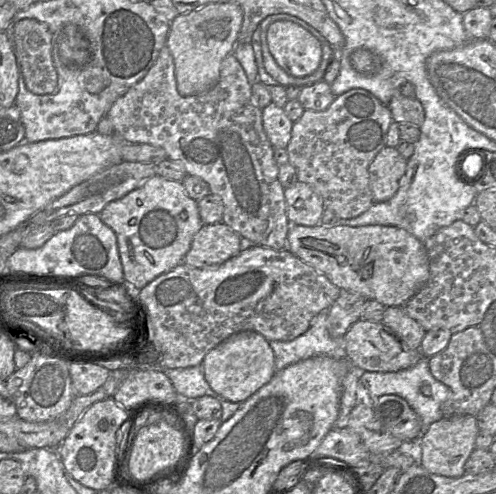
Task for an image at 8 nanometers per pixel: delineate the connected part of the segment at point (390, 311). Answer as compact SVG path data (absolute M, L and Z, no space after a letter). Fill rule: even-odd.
M387 307L381 323L391 329L409 349L419 350L426 331L406 314L403 307Z

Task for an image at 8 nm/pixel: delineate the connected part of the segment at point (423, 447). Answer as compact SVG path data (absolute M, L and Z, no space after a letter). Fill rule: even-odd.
M471 415L444 417L432 423L420 440L418 463L433 474L451 478L462 477L465 474L465 463L476 448L478 432L476 417Z

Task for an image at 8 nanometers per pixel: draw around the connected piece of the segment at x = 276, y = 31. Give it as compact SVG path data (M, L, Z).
M289 20L270 24L267 41L277 63L290 75L312 74L322 60L322 46L308 30Z

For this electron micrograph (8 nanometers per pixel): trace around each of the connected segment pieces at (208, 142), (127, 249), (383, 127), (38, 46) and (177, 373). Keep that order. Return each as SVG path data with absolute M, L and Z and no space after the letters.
M165 45L161 49L155 64L151 67L148 73L139 82L134 84L122 97L117 99L105 117L111 120L116 133L126 142L150 144L152 146L162 147L166 151L168 159L182 162L188 175L197 176L205 180L210 186L211 194L219 195L222 198L224 204L222 222L238 233L241 238L249 240L256 246L269 247L274 250L285 250L287 248L290 221L287 216L287 206L284 194L285 189L279 181L280 166L278 166L274 159L274 147L264 131L262 109L253 103L252 85L250 84L243 67L233 53L226 56L222 61L220 78L213 88L203 94L181 96L177 90L174 59L168 46Z
M159 175L107 204L99 216L116 234L124 282L139 290L183 263L194 236L204 225L198 202L188 196L182 182Z
M351 89L335 98L324 111L306 110L294 122L287 146L289 163L297 171L298 180L309 184L322 198L325 210L333 211L341 219L352 219L367 211L373 204L369 182L369 166L386 145L393 118L388 106L364 89Z
M23 19L14 27L15 55L29 91L38 95L59 90L52 59L52 33L48 25L35 19Z
M201 364L189 368L164 370L181 399L195 400L202 396L211 396L224 400L212 390L205 379Z

